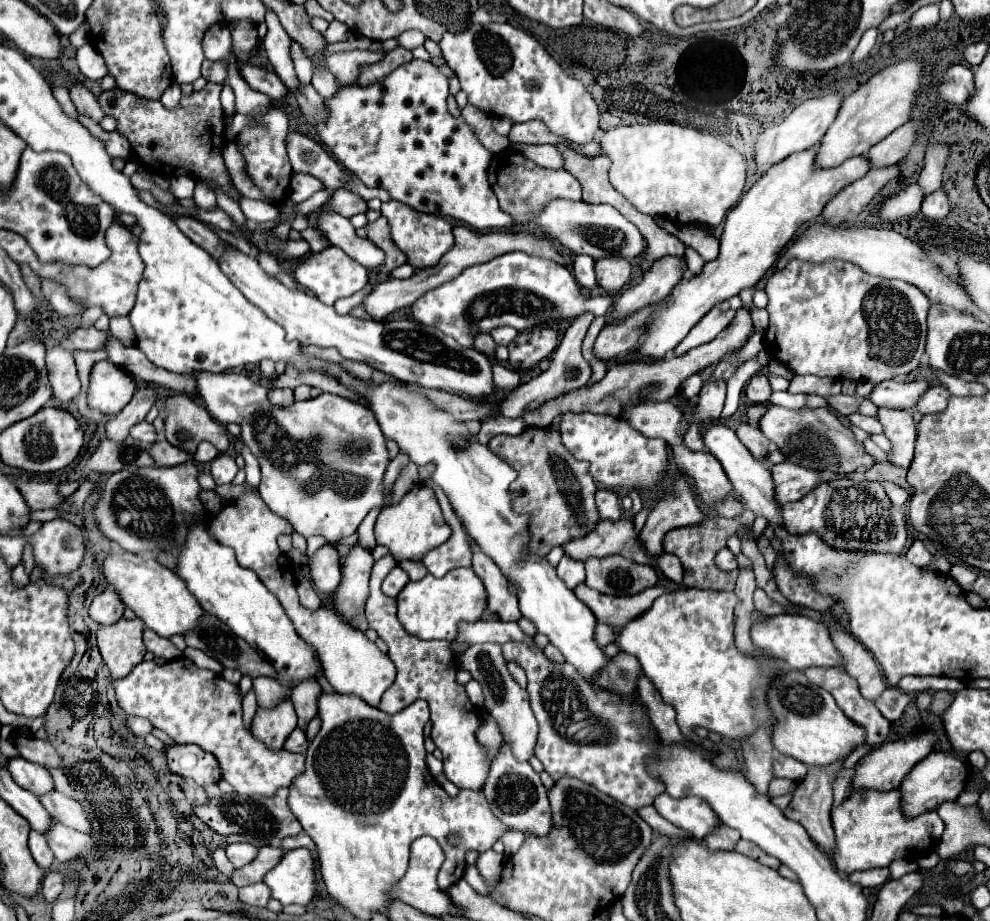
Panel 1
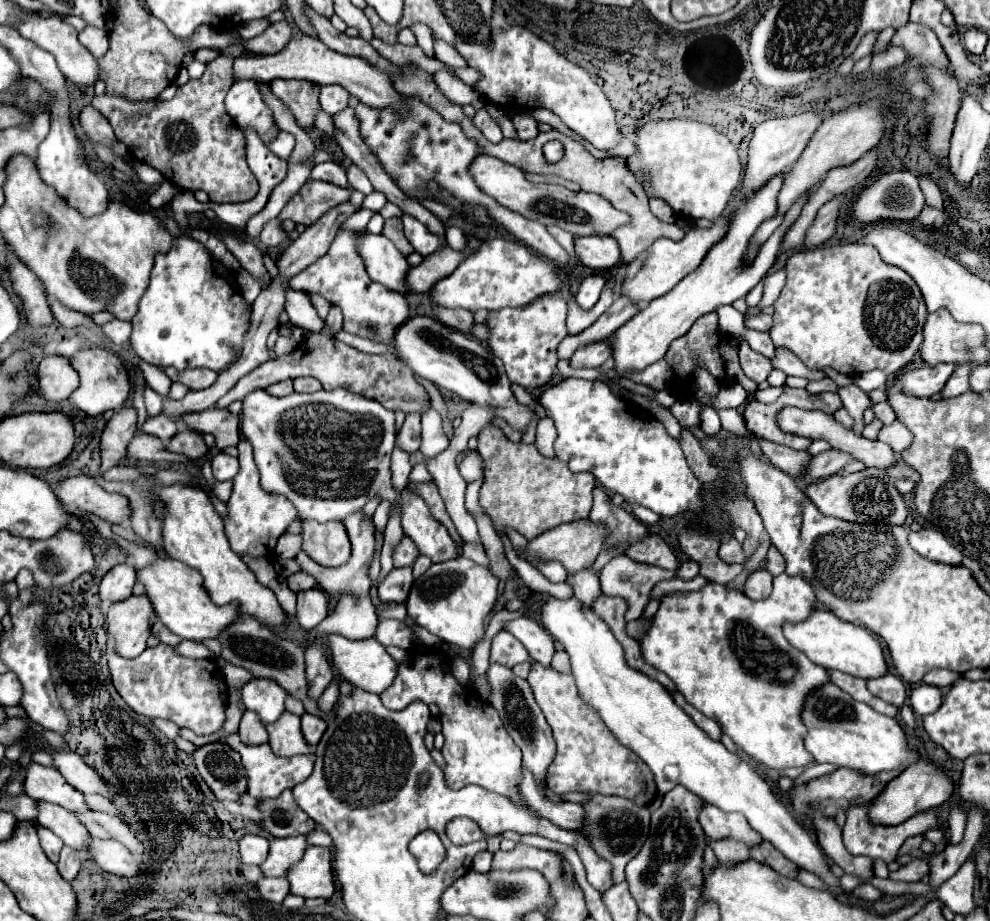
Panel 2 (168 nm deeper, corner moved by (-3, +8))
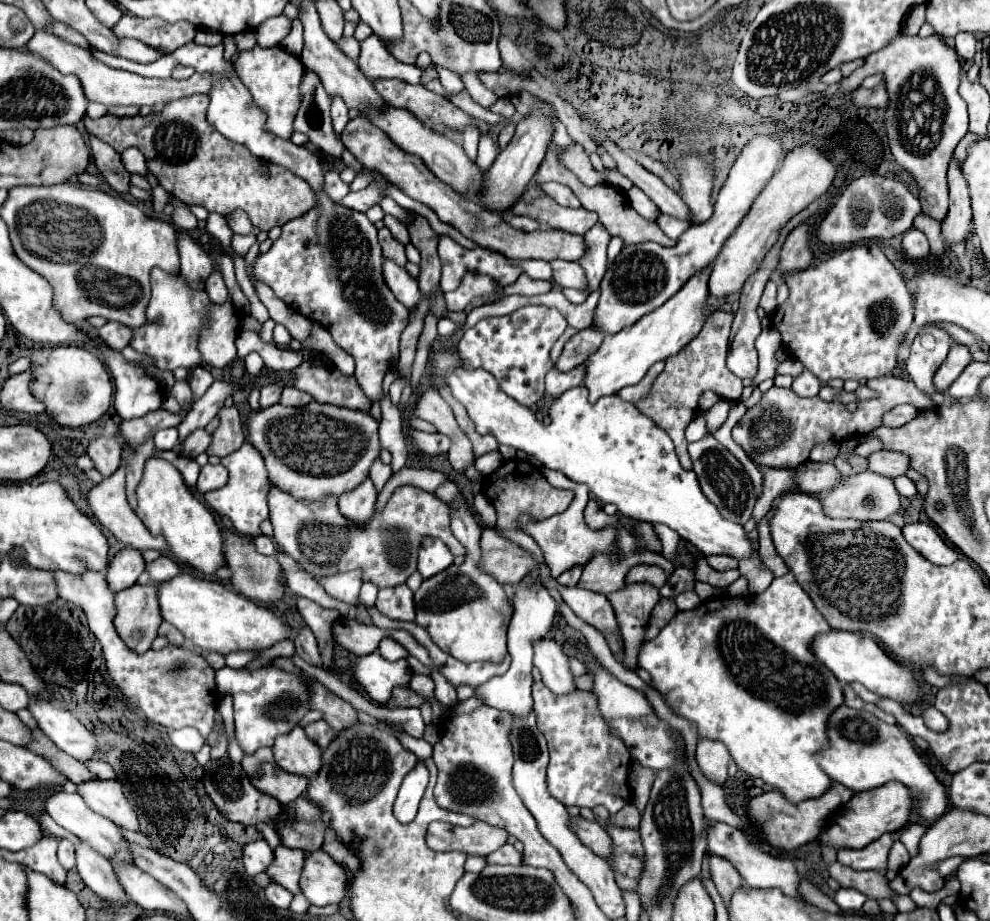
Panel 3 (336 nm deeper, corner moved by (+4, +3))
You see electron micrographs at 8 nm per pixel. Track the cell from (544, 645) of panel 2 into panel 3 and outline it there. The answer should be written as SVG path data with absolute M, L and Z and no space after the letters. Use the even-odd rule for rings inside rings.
M545 637L533 643L535 649L535 659L533 665L541 671L543 683L553 691L553 693L569 693L575 689L573 685L573 675L567 665L567 657L553 639Z

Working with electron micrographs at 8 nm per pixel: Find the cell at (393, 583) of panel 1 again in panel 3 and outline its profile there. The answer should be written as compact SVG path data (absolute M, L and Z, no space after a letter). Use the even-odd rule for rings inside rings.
M405 583L389 589L379 589L379 597L375 605L389 619L413 621L413 593Z

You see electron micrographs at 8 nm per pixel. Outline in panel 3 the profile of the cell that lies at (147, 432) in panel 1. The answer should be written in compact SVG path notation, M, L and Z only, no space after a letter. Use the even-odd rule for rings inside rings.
M173 427L173 429L161 429L161 431L155 433L153 441L155 441L155 449L157 449L157 451L171 451L171 449L175 449L177 443L179 443L177 429L175 429L175 427Z

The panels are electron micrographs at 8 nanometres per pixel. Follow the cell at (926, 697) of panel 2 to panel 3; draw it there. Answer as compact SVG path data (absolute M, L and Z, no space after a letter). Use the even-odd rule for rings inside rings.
M933 705L927 707L921 717L925 719L925 725L927 725L929 729L933 729L933 731L945 731L945 729L947 729L947 719L945 719Z

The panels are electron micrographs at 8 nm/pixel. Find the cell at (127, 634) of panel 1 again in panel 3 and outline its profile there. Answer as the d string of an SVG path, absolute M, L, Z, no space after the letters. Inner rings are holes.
M133 585L115 595L115 619L113 625L123 643L133 653L145 653L151 641L157 637L161 625L161 613L157 609L155 585Z

